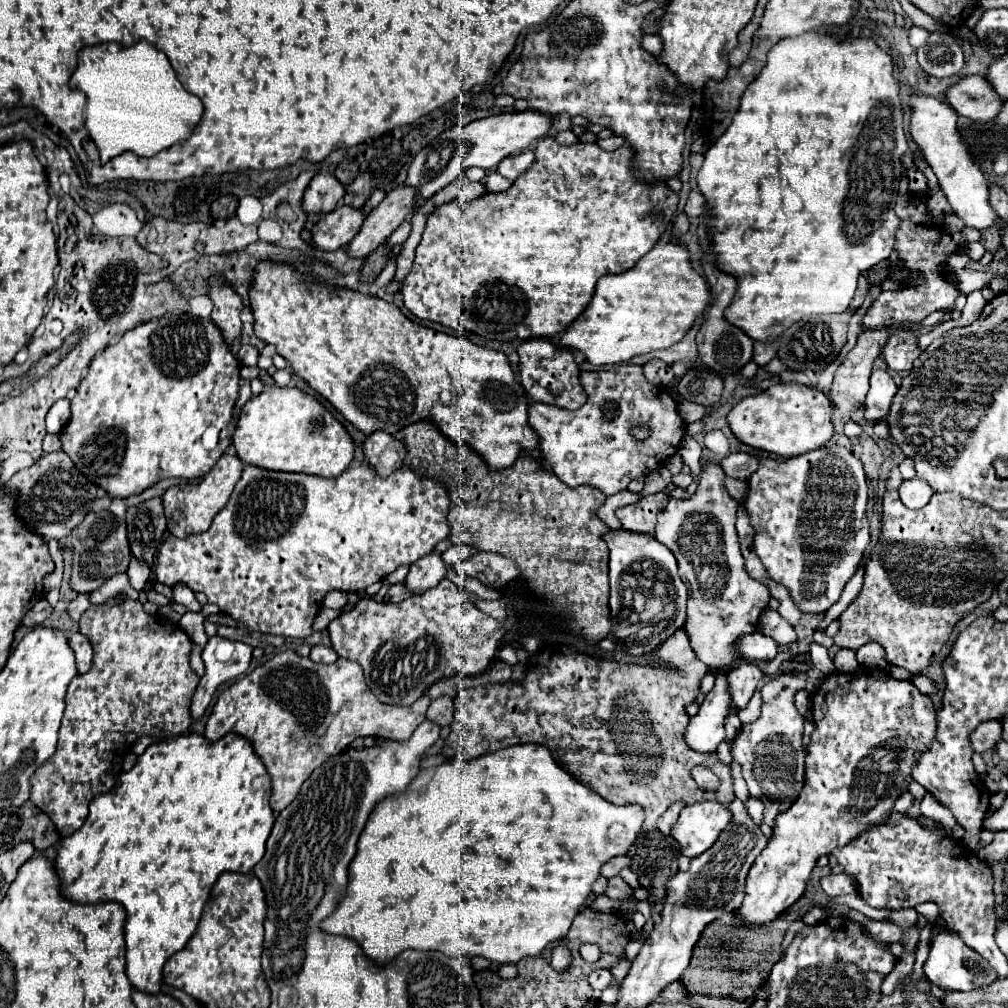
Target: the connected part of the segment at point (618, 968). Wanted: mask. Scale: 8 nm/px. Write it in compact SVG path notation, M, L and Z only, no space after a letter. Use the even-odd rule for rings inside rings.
M621 956L621 960L611 968L611 974L613 974L613 978L615 980L623 980L625 978L625 974L629 972L629 966L631 966L631 960L627 960L627 956Z

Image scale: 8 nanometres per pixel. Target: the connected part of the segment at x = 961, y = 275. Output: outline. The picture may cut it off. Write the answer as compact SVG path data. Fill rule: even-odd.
M963 268L957 272L957 280L949 276L949 280L953 282L953 286L957 286L957 290L969 294L973 290L981 290L985 286L989 286L989 282L995 278L997 274L987 274L987 272L975 272L969 268Z

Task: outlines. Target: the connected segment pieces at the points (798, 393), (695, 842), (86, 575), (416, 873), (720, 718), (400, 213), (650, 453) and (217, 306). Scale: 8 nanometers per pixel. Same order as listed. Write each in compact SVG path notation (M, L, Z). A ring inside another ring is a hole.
M773 384L765 392L747 396L735 404L727 414L727 422L737 440L755 450L773 452L777 456L799 456L829 442L833 436L831 414L833 404L823 392L801 384Z
M697 802L685 806L671 826L671 836L679 842L679 852L695 858L709 850L721 830L731 824L731 812L719 802Z
M109 510L89 512L81 522L81 526L71 530L71 540L73 540L73 566L69 586L77 594L91 594L103 584L103 580L111 578L113 574L125 572L131 562L125 522L115 514L111 514Z
M539 744L513 746L483 754L473 760L447 760L436 768L421 769L406 791L383 798L373 808L373 814L369 814L369 822L365 824L365 830L361 832L361 838L357 842L357 854L349 864L349 884L345 898L341 900L341 906L337 906L337 910L329 918L325 918L325 922L321 922L321 930L325 930L327 934L353 938L363 948L365 956L377 962L377 966L389 964L397 954L407 948L425 952L437 950L441 954L449 954L451 958L463 960L481 956L497 964L517 964L525 956L541 954L541 950L549 942L567 936L573 918L591 896L591 886L599 878L601 866L613 856L621 856L629 850L641 830L643 818L645 812L637 804L615 806L605 802L599 794L591 792L571 774L561 770L561 766L553 760L551 752Z
M719 672L713 690L705 696L699 712L689 720L685 730L685 742L691 750L709 754L715 752L717 746L725 740L723 722L731 712L731 696L727 688L727 676Z
M397 186L395 190L391 190L383 198L383 202L369 212L359 234L345 246L347 254L351 258L365 258L367 254L371 254L401 222L409 218L415 200L417 194L409 186Z
M621 364L609 370L599 370L599 372L581 372L581 384L587 392L587 402L579 410L565 410L565 408L555 408L553 404L541 404L541 402L531 402L529 404L529 424L537 432L541 440L541 450L545 456L545 462L551 466L551 472L557 474L561 482L565 482L571 488L577 486L593 486L601 490L603 494L611 496L617 492L627 490L627 484L635 478L647 476L653 470L661 468L667 458L671 458L683 436L683 420L677 412L677 404L673 398L665 392L665 388L649 384L643 376L641 366L635 364ZM633 426L647 426L651 428L651 438L645 442L637 442L631 438L629 430Z
M213 276L209 282L209 298L213 300L213 312L211 322L221 330L227 346L233 346L239 342L241 336L241 310L243 302L239 294L221 278Z

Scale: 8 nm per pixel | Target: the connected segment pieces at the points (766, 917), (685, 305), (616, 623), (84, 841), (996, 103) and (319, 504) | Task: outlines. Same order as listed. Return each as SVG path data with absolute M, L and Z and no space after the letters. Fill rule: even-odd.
M861 668L855 674L835 672L821 682L811 700L815 730L805 758L805 786L793 806L777 816L767 848L759 854L757 864L753 864L747 874L745 902L737 910L743 926L773 922L801 898L819 856L845 846L857 834L889 818L895 798L907 792L913 760L931 744L937 730L933 700L927 694L921 694L909 680L893 680L879 670Z
M673 242L655 244L635 268L623 274L607 274L597 282L593 300L565 330L559 346L579 350L595 366L627 362L633 356L679 342L709 302L707 282L691 266L689 252Z
M611 530L603 536L609 546L609 582L611 582L611 632L599 642L605 654L643 656L653 652L667 636L685 622L687 588L677 574L677 560L667 546L649 534L629 530ZM635 594L643 598L643 610L635 614Z
M187 734L187 736L169 736L163 742L151 744L137 760L137 764L119 776L115 788L107 794L99 794L97 798L93 798L93 802L89 804L89 816L85 820L85 824L81 826L81 830L73 832L71 836L65 836L57 848L57 858L55 858L55 872L61 880L61 894L77 904L95 904L95 902L119 902L125 908L127 920L125 920L125 960L127 960L127 978L129 982L137 988L137 990L147 990L147 994L161 994L161 984L163 984L163 966L169 960L169 956L173 956L175 952L179 952L185 942L195 934L195 928L199 924L201 912L205 902L209 900L209 892L213 888L213 884L217 882L217 878L223 872L251 872L253 866L263 858L265 854L265 842L271 834L275 816L273 810L267 802L267 796L271 794L269 788L269 774L265 772L265 766L261 762L261 758L257 758L257 754L253 752L253 746L249 744L249 740L237 736L237 734L227 734L217 742L209 742L205 740L205 736L199 734Z
M965 76L945 92L949 104L957 114L975 122L989 122L1001 110L1003 102L983 76Z
M361 464L329 480L243 466L241 480L207 532L183 540L171 534L165 538L157 554L155 578L169 588L185 584L193 592L203 592L223 614L247 624L249 630L303 640L311 636L311 624L327 592L361 592L381 582L397 566L411 566L429 554L449 534L447 510L449 492L407 468L393 472L389 478L379 478L369 466Z

